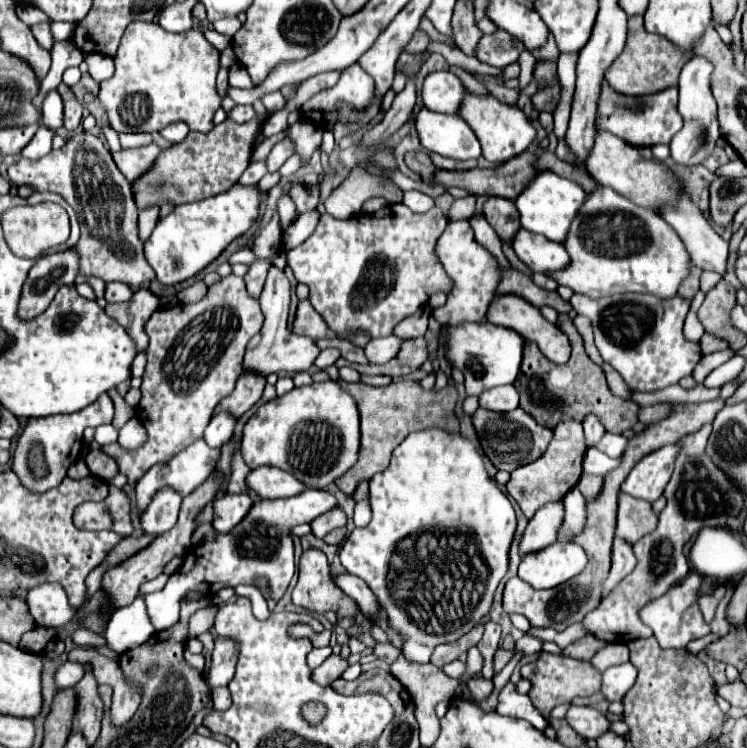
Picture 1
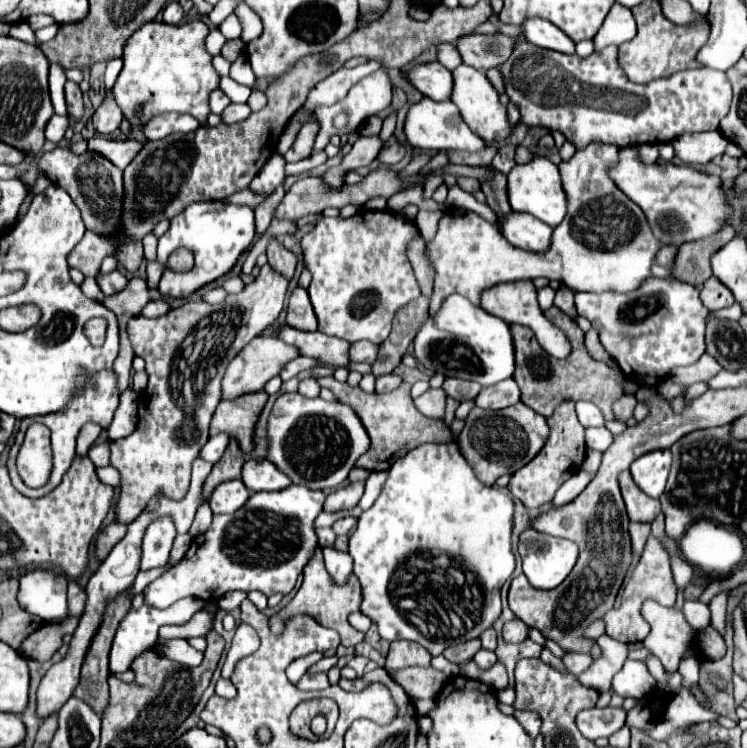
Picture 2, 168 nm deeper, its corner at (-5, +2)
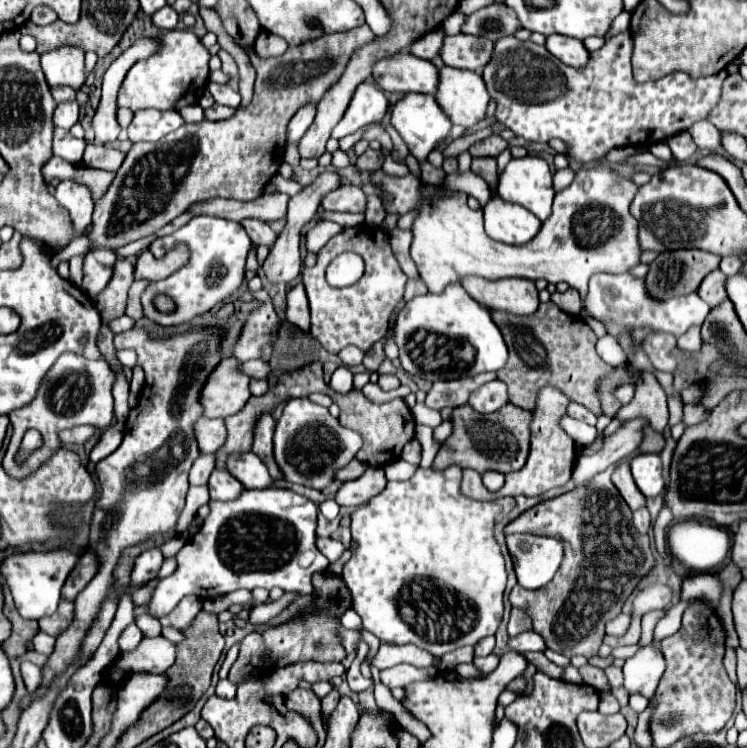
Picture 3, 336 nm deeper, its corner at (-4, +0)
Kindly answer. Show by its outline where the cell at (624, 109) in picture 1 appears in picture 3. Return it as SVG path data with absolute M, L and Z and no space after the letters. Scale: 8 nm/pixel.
M616 34L606 40L604 48L592 54L586 68L574 70L558 62L558 58L550 56L550 52L544 46L538 46L530 40L522 42L514 36L506 36L494 44L494 54L482 72L488 94L492 100L496 100L494 116L516 136L522 136L530 142L546 144L552 138L564 140L570 146L570 156L574 156L580 164L600 160L612 148L652 146L654 142L662 142L682 130L688 130L698 120L706 120L710 106L718 102L722 80L728 76L726 70L698 80L692 80L688 74L682 72L672 72L656 82L636 82L630 64L632 50L632 34Z

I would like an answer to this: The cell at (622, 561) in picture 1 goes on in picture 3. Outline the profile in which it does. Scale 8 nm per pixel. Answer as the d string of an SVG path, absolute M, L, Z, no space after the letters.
M646 506L638 508L634 512L634 526L636 526L638 532L648 532L648 528L650 528L650 514L648 514Z

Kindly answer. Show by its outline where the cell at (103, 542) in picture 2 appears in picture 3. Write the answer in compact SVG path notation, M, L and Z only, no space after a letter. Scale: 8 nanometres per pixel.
M86 550L78 562L78 566L72 570L72 574L68 576L64 588L62 588L62 598L68 602L74 602L78 592L82 592L86 588L86 584L94 578L98 570L98 560L94 556L94 552Z

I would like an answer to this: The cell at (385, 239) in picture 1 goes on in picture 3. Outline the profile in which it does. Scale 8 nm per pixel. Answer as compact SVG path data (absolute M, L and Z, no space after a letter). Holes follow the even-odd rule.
M366 224L356 228L344 228L332 240L328 240L328 244L318 252L316 266L304 268L302 278L304 278L304 288L312 310L310 332L322 342L322 346L330 354L338 354L342 348L350 344L366 352L374 342L382 340L388 330L390 312L402 300L404 284L408 280L390 250L388 234L382 232L380 228L366 226ZM342 252L356 252L358 256L362 256L366 270L356 284L348 288L332 288L328 286L324 272L326 272L326 266Z

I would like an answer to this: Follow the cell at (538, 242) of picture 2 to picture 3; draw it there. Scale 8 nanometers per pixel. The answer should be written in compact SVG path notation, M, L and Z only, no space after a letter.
M492 196L482 212L486 234L506 244L524 244L534 238L542 226L542 222L530 210L510 204L500 196Z

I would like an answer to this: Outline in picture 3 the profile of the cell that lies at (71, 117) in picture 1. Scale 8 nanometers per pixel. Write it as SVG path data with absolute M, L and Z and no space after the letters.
M52 86L50 92L52 92L52 98L56 102L68 102L68 100L76 98L76 90L70 86Z

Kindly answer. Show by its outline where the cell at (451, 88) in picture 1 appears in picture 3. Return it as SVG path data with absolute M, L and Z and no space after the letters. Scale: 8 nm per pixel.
M394 54L376 62L374 80L388 92L420 92L434 94L438 86L438 70L430 60L412 54Z

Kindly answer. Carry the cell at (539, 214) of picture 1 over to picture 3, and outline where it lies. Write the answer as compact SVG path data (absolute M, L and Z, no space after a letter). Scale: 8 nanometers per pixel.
M524 156L510 160L504 172L498 176L498 196L506 202L520 204L528 208L542 222L552 210L552 172L546 160L538 156Z

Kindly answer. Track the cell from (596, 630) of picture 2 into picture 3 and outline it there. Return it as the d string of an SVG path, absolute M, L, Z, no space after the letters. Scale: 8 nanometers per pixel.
M620 614L618 618L610 620L606 624L606 634L614 634L614 636L622 636L630 626L630 616L628 614Z

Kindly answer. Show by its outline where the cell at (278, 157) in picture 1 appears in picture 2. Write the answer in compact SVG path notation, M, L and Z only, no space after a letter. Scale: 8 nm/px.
M311 120L311 122L303 124L297 138L295 138L295 142L293 142L293 146L287 150L287 154L283 154L285 162L299 162L299 160L307 158L311 154L317 132L319 132L317 120Z

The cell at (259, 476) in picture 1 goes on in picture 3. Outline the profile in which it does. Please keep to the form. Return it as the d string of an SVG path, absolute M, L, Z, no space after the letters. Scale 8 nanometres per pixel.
M254 452L244 454L230 454L226 460L226 470L242 482L244 488L270 488L272 478L268 468Z

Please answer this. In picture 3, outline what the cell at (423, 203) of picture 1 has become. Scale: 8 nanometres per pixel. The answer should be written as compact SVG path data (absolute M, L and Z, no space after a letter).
M406 94L402 100L398 100L392 106L392 114L390 114L390 122L392 126L398 130L398 134L404 138L404 142L410 146L412 154L422 162L426 158L426 154L432 150L434 142L440 142L448 136L452 124L446 118L446 114L442 112L442 108L438 106L438 102L434 100L432 94Z

